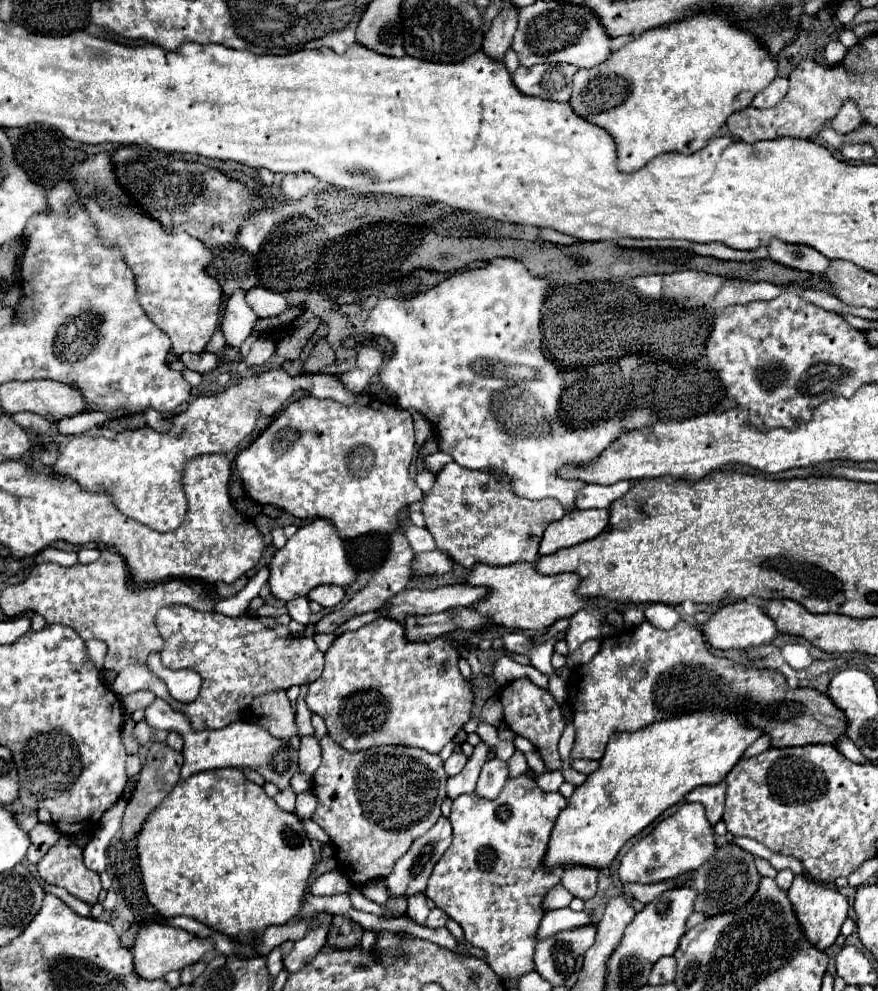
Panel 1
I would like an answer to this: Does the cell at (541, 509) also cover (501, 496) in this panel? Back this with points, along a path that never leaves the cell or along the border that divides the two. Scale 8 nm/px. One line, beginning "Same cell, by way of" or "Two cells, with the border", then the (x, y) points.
Same cell, by way of (530, 507)

